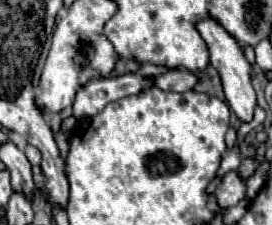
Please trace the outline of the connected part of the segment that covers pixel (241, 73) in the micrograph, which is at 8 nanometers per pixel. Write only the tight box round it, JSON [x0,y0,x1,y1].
[196,16,256,120]

